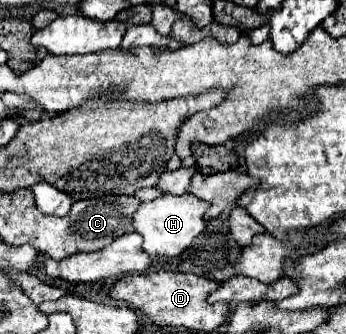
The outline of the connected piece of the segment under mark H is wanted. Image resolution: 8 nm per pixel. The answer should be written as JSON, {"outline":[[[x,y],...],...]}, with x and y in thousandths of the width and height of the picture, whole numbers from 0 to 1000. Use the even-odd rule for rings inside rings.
{"outline":[[[460,587],[436,605],[413,605],[402,629],[379,647],[384,689],[413,707],[413,749],[431,766],[517,766],[552,725],[592,689],[587,641],[604,611],[587,611],[569,587]]]}

